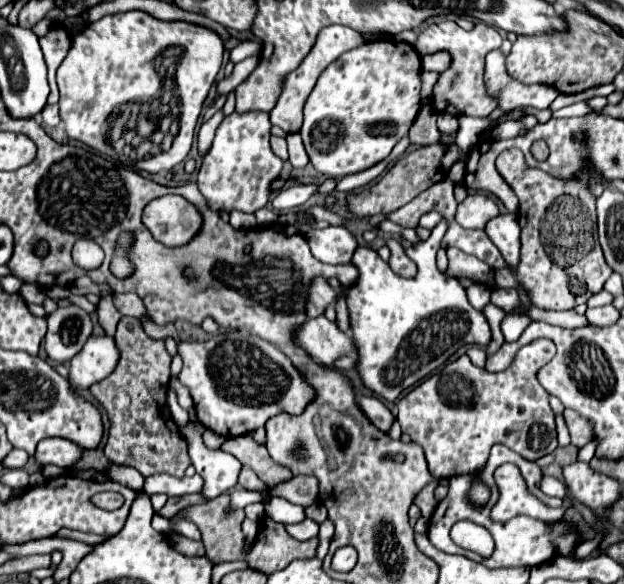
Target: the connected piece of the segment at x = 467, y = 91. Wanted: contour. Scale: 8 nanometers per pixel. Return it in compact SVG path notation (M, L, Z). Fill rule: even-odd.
M444 20L444 22L428 26L424 32L418 34L418 40L414 42L414 48L418 50L418 54L432 54L438 50L448 50L452 54L452 66L440 74L440 80L434 86L432 106L436 112L448 112L454 116L466 114L474 118L486 118L496 108L494 98L486 94L482 74L484 74L484 56L490 50L500 48L500 44L502 44L502 36L496 32L496 28L484 22L476 22L476 26L468 32L460 28L456 22Z

